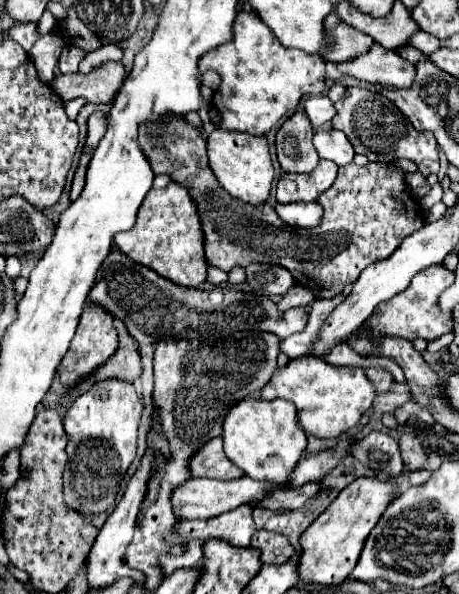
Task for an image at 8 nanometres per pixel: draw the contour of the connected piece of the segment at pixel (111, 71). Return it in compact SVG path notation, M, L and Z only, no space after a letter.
M105 61L89 73L75 71L71 75L59 75L57 79L53 79L51 87L61 95L63 101L83 97L89 103L99 105L115 97L123 79L125 79L123 63Z

